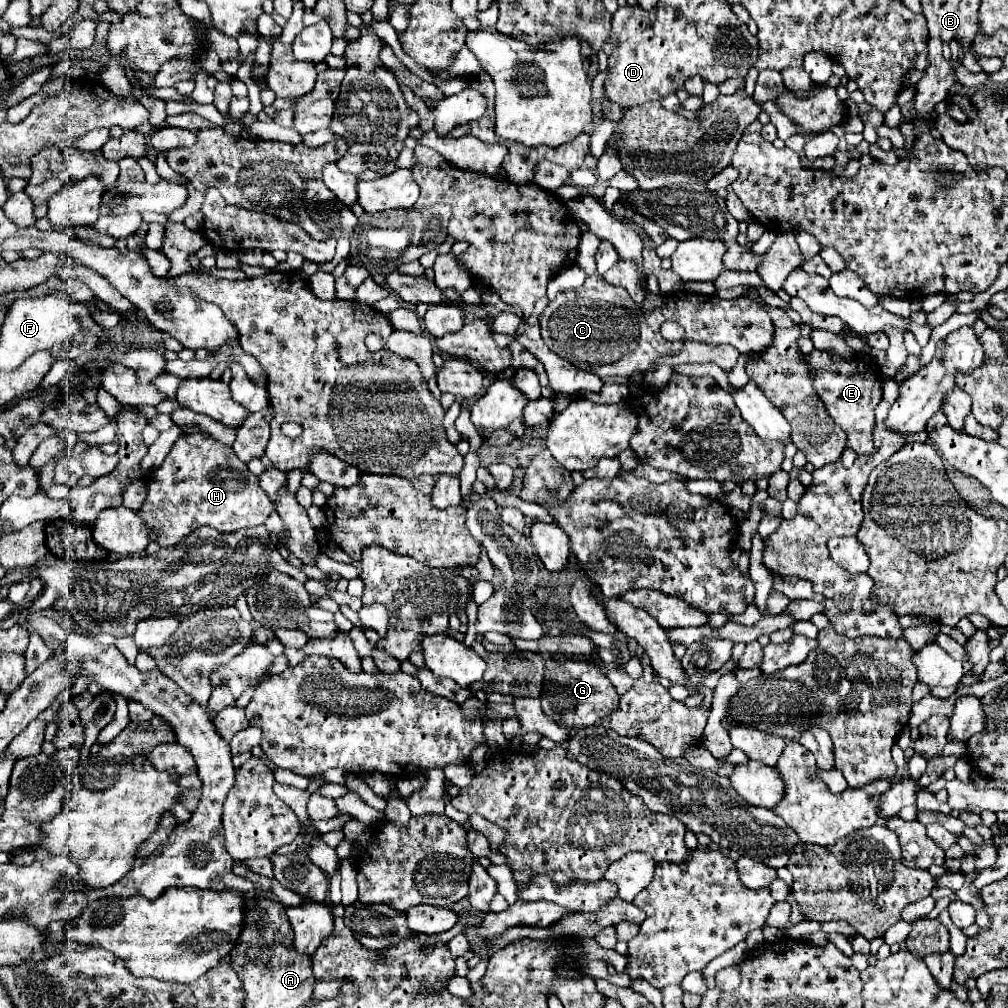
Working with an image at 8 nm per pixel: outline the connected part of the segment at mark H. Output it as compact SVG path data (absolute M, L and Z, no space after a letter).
M181 434L165 462L149 474L147 498L137 516L151 530L151 540L159 546L173 546L201 524L233 532L263 524L271 512L273 504L261 490L259 478L247 470L233 448L221 446L203 434Z

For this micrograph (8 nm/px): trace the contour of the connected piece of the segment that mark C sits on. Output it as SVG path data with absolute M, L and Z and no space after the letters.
M593 274L585 280L585 284L581 288L557 294L557 298L551 300L547 304L547 308L543 310L543 314L539 316L539 326L541 326L541 338L545 340L549 350L561 358L573 362L575 366L581 366L581 370L589 370L597 376L601 374L601 378L629 376L635 370L641 372L641 370L651 368L659 360L663 350L669 350L669 354L675 354L677 350L681 350L681 342L669 344L659 332L661 324L667 320L673 320L673 322L681 324L683 328L689 328L689 340L697 340L697 342L705 342L705 344L731 344L741 354L767 350L773 342L773 320L769 318L765 306L761 306L757 300L753 300L753 308L751 308L751 302L747 302L747 300L749 298L723 300L719 296L677 292L677 294L669 294L669 296L647 294L645 300L641 304L637 304L629 298L625 288L607 284L601 274Z

